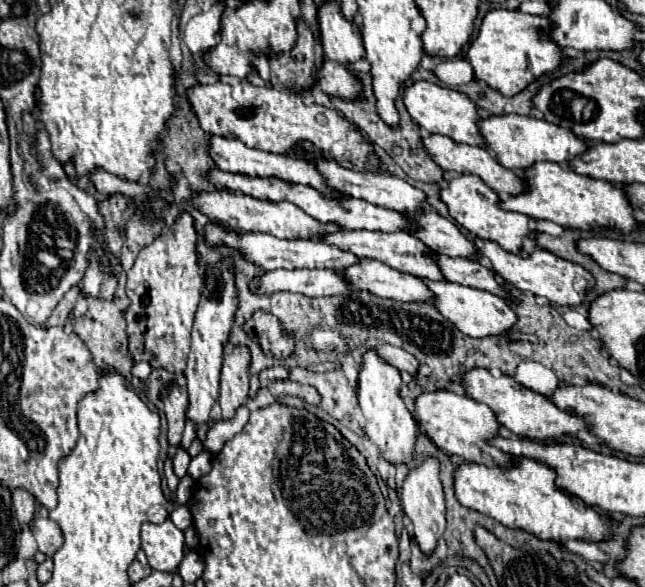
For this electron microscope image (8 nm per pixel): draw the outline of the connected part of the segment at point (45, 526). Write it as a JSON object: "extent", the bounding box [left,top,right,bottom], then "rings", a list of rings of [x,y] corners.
{"extent":[33,515,63,557],"rings":[[[39,515],[33,525],[33,535],[37,539],[37,545],[39,545],[39,551],[45,553],[47,557],[53,557],[55,551],[63,545],[63,535],[61,535],[61,529],[59,525],[55,525],[55,521],[51,521],[49,517],[45,515]]]}

